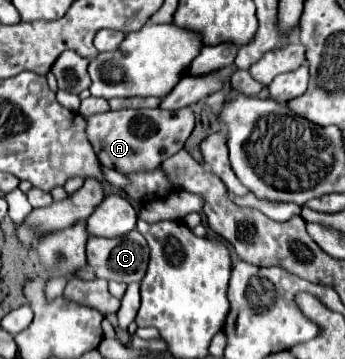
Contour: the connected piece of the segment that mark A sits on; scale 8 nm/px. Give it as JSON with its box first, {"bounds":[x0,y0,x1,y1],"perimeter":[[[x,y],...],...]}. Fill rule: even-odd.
{"bounds":[84,107,194,175],"perimeter":[[[182,107],[176,111],[164,109],[120,109],[106,111],[84,117],[86,135],[92,143],[96,157],[108,169],[116,169],[122,175],[132,175],[138,171],[152,173],[162,165],[168,157],[178,153],[188,135],[194,129],[194,113],[190,107]]]}

